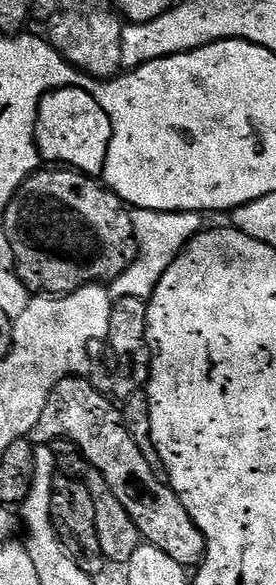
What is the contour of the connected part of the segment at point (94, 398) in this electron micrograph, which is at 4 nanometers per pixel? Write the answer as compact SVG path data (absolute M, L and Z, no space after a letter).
M85 376L66 377L48 395L36 427L32 427L29 440L34 445L57 443L61 437L75 441L80 448L86 449L86 457L93 468L98 469L108 483L112 495L124 503L132 523L142 533L145 544L155 545L164 555L176 559L176 563L187 567L201 565L206 557L206 540L196 527L192 515L180 503L177 493L163 478L158 477L147 459L141 453L136 441L129 434L122 419L123 410L114 406Z

